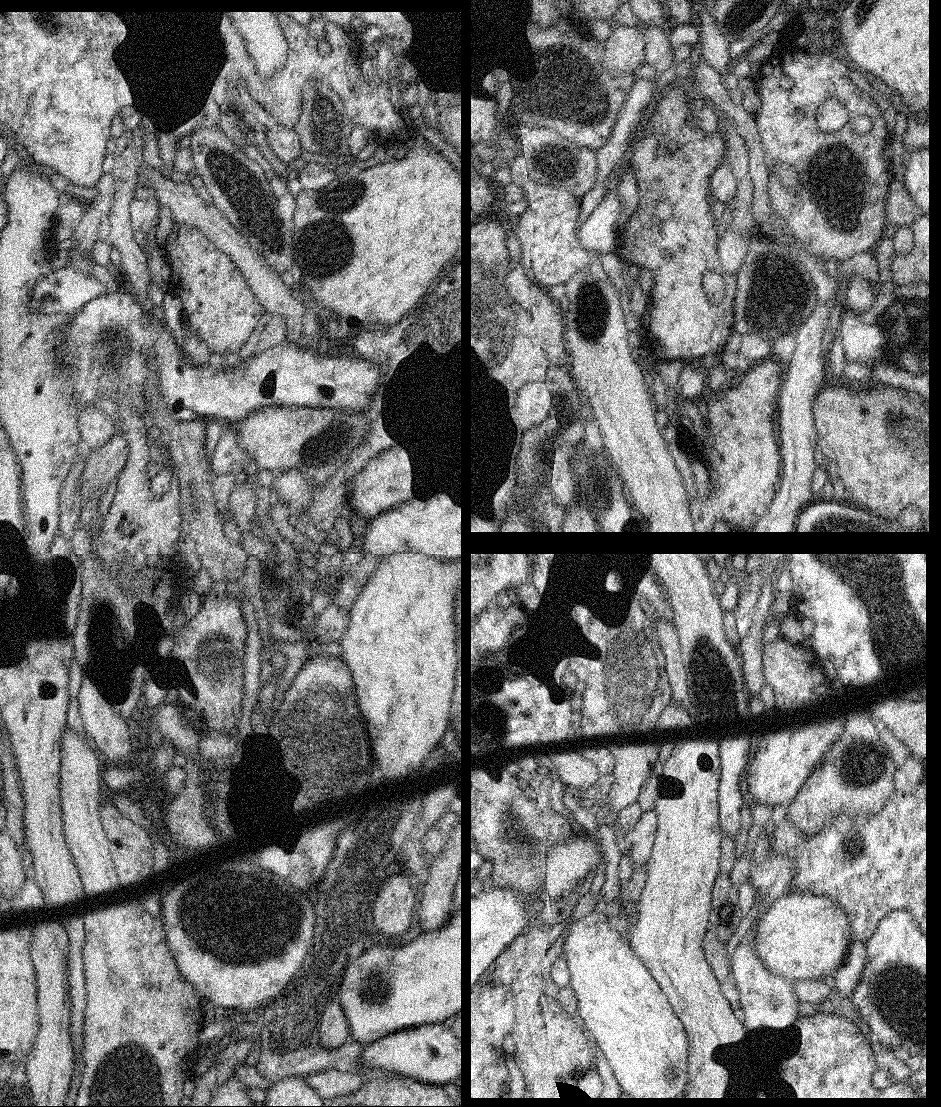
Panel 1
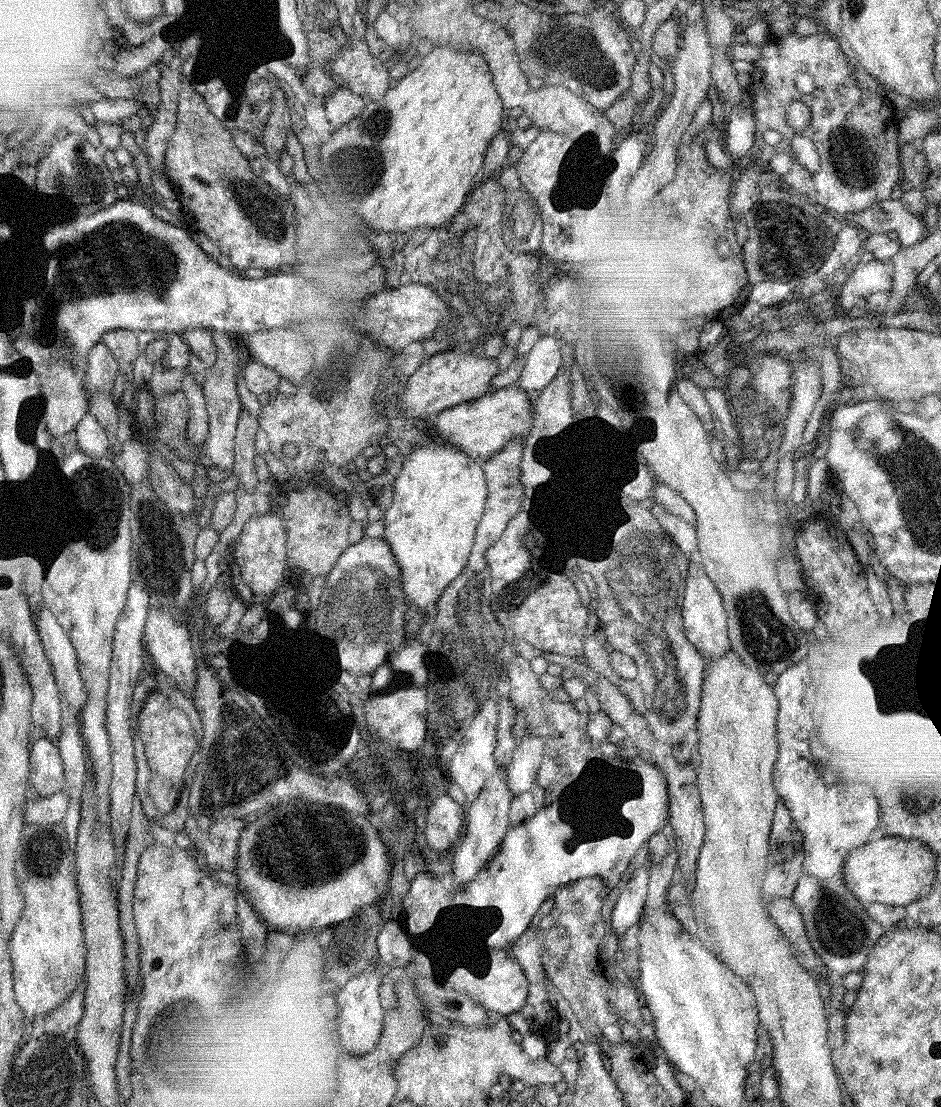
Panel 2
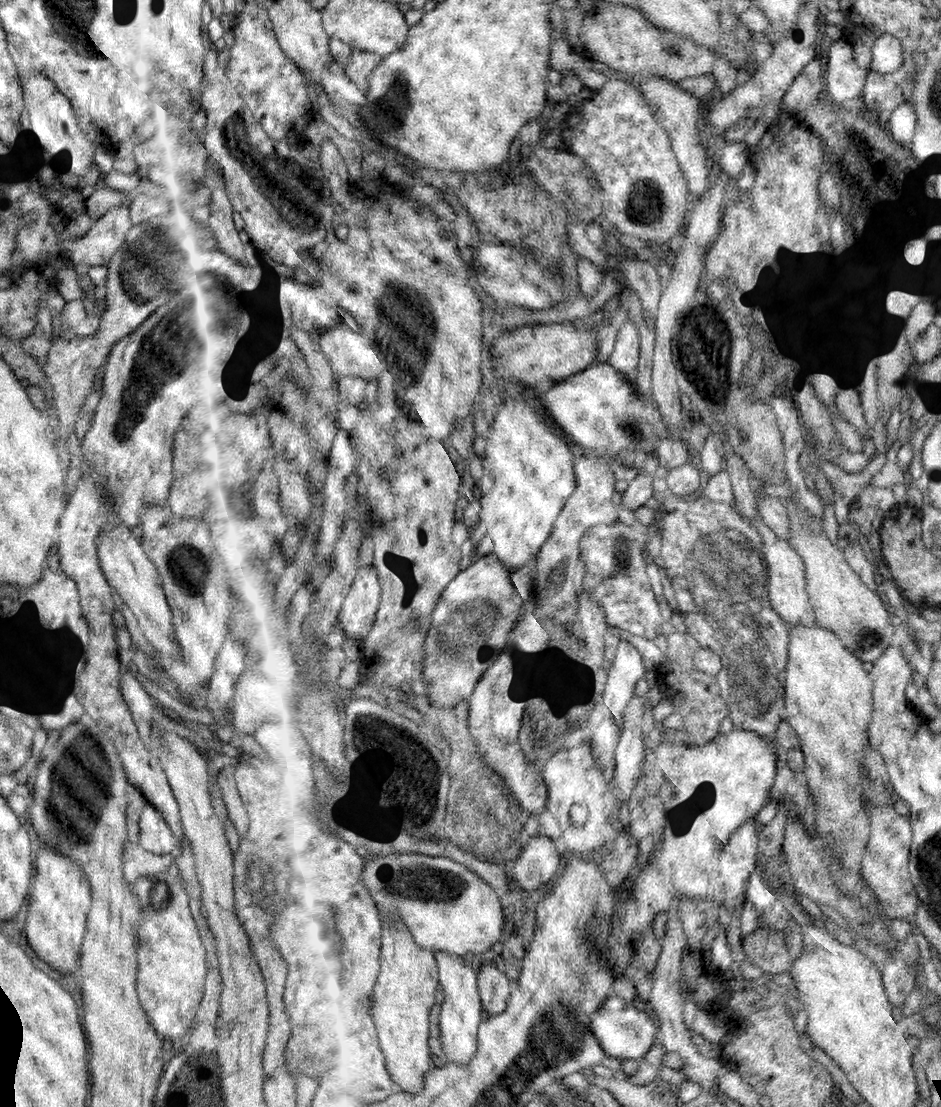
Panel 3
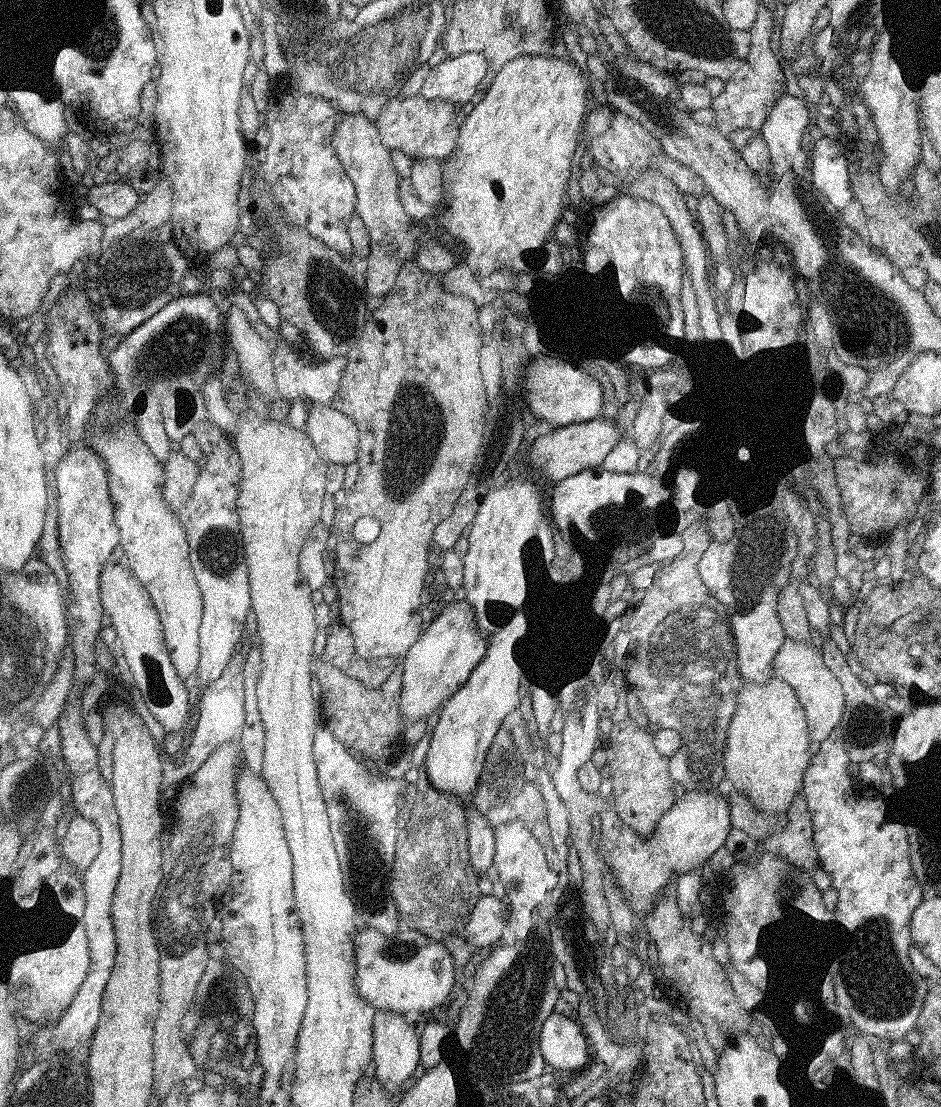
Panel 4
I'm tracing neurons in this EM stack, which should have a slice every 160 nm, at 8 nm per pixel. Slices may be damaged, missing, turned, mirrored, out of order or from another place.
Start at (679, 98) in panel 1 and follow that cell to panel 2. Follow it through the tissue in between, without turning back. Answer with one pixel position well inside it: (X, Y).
(693, 212)

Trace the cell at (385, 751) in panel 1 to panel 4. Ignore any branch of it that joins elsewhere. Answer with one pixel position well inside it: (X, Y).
(509, 556)

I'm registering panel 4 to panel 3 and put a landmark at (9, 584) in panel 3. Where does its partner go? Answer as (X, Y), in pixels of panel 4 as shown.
(0, 589)

